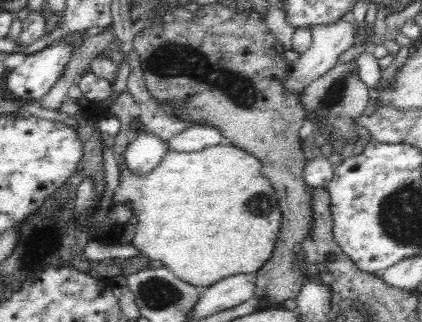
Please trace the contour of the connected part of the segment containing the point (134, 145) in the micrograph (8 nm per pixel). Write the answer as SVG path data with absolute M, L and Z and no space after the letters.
M142 132L132 137L132 141L126 144L123 155L126 168L134 176L146 175L160 163L168 150L169 144L158 140L152 133Z

